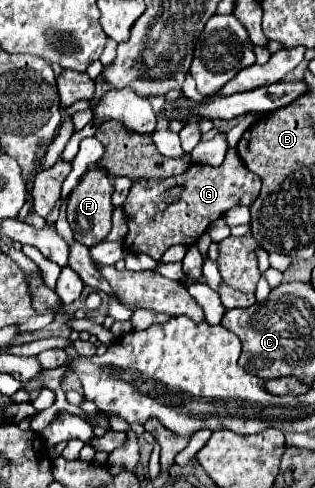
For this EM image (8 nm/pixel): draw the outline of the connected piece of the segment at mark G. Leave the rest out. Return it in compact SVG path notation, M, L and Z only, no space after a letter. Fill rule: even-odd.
M228 149L226 157L224 157L224 163L220 167L192 163L190 169L186 173L182 173L182 175L174 175L174 177L168 177L168 179L162 179L162 181L148 179L144 183L134 183L132 189L130 189L128 201L124 203L124 211L126 211L126 217L128 217L128 229L130 229L128 235L126 235L126 239L124 239L124 245L132 253L148 253L152 259L158 261L162 257L162 253L168 247L172 247L172 245L178 245L178 243L182 243L182 245L194 245L198 241L198 237L210 227L212 221L220 219L228 209L232 209L236 205L252 205L256 201L258 193L260 193L260 179L242 165L242 159L238 157L236 149ZM172 185L184 185L186 187L186 191L180 195L178 201L170 201L166 205L160 205L162 209L158 205L154 205L154 209L146 209L146 211L140 209L142 205L140 205L138 197L144 195L144 191L138 191L136 187L172 187Z

